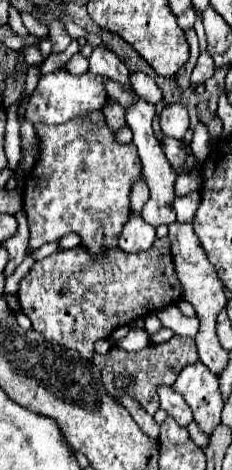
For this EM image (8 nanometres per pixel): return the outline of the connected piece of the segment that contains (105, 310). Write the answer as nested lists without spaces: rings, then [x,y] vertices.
[[[163,238],[149,252],[125,254],[119,250],[109,260],[89,260],[81,246],[55,252],[31,266],[17,296],[33,330],[43,334],[45,340],[77,350],[91,360],[97,340],[109,338],[115,328],[173,304],[181,298],[181,284],[177,284],[177,274],[173,272],[169,240]]]

